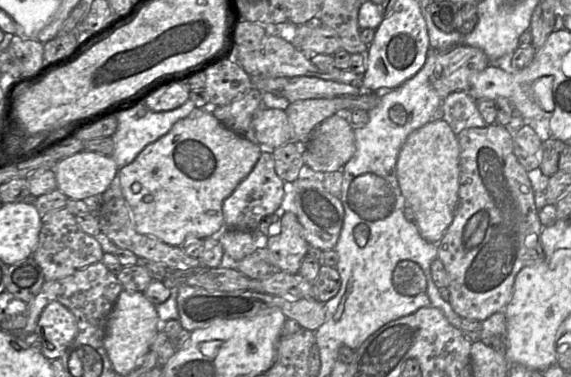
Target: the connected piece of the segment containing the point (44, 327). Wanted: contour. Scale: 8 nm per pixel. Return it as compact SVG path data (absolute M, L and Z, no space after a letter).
M59 302L49 303L42 311L35 334L48 360L60 359L78 332L73 313Z

